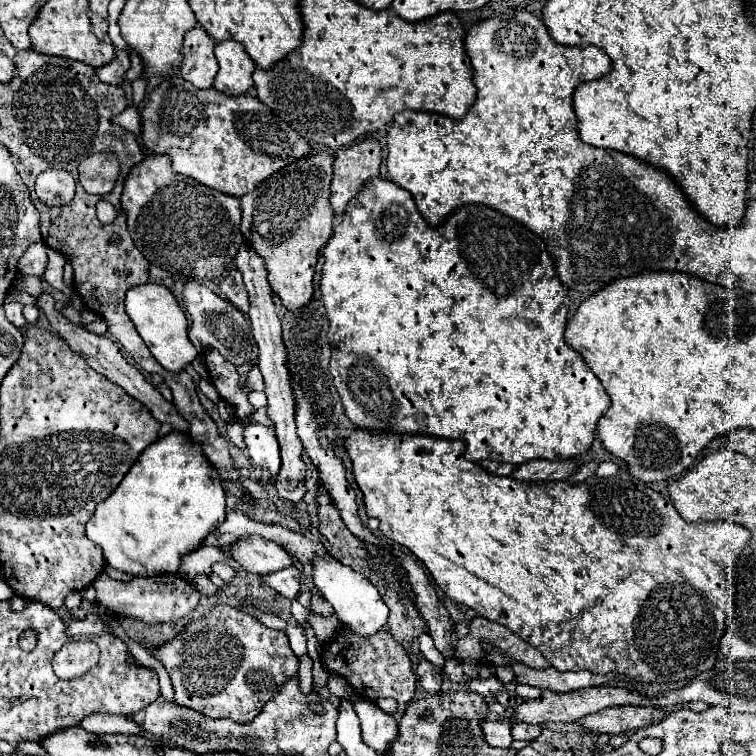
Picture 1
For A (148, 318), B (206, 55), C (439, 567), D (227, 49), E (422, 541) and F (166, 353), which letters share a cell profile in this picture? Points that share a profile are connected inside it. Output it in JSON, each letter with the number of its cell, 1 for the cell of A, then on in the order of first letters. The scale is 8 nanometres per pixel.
{"A":1,"B":2,"C":3,"D":4,"E":3,"F":1}

